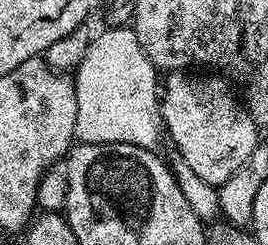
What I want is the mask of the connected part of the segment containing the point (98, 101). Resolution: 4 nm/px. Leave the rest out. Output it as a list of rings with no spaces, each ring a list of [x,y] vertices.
[[[100,29],[74,71],[77,96],[75,136],[89,144],[137,144],[155,150],[161,134],[161,78],[145,56],[134,29]]]

